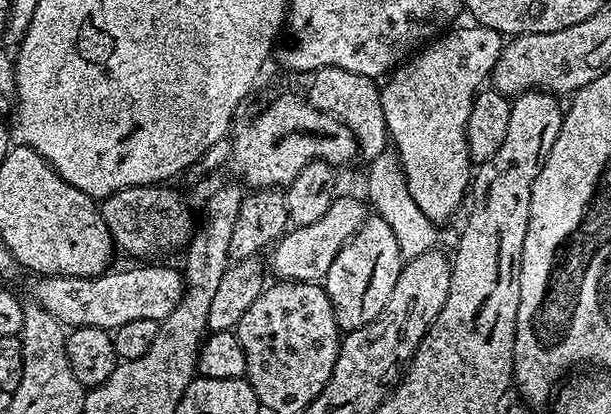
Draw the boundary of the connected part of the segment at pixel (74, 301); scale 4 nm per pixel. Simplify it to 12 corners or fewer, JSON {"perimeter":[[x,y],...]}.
{"perimeter":[[138,263],[35,276],[29,296],[67,330],[113,331],[176,310],[183,274]]}

